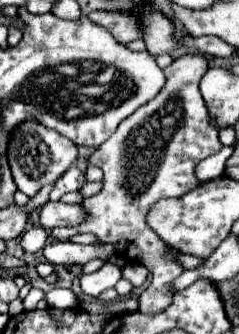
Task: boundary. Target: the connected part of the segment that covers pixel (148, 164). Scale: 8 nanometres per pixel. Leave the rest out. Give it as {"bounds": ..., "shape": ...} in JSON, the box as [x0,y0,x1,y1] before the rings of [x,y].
{"bounds":[51,53,221,315],"shape":[[[185,53],[165,67],[167,81],[157,97],[125,117],[117,131],[89,157],[89,163],[101,167],[105,175],[101,193],[81,203],[85,221],[75,227],[57,227],[51,231],[51,237],[57,239],[95,233],[101,243],[117,245],[123,257],[143,263],[155,279],[155,293],[139,297],[139,311],[145,315],[163,313],[171,305],[175,293],[171,283],[183,273],[183,267],[173,263],[175,249],[165,245],[147,225],[147,213],[157,201],[181,197],[195,189],[199,185],[195,165],[221,149],[219,127],[213,125],[207,103],[199,91],[199,81],[207,69],[209,61],[201,53]]]}

